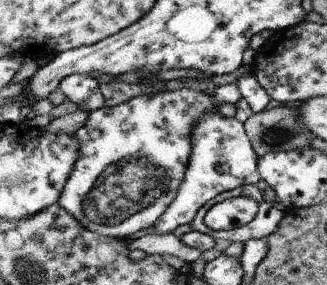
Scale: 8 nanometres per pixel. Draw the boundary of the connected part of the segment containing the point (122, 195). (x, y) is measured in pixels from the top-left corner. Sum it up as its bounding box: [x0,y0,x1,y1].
[56,84,239,240]

